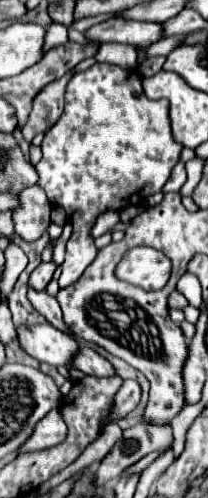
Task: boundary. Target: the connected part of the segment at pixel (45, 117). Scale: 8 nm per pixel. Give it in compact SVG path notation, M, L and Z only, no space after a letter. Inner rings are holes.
M74 71L66 73L58 81L52 81L52 85L46 85L46 89L42 89L36 95L28 123L22 127L22 135L28 143L38 133L44 133L46 129L50 129L60 119L62 109L64 109L64 89L66 89L66 83L72 79L72 75Z

